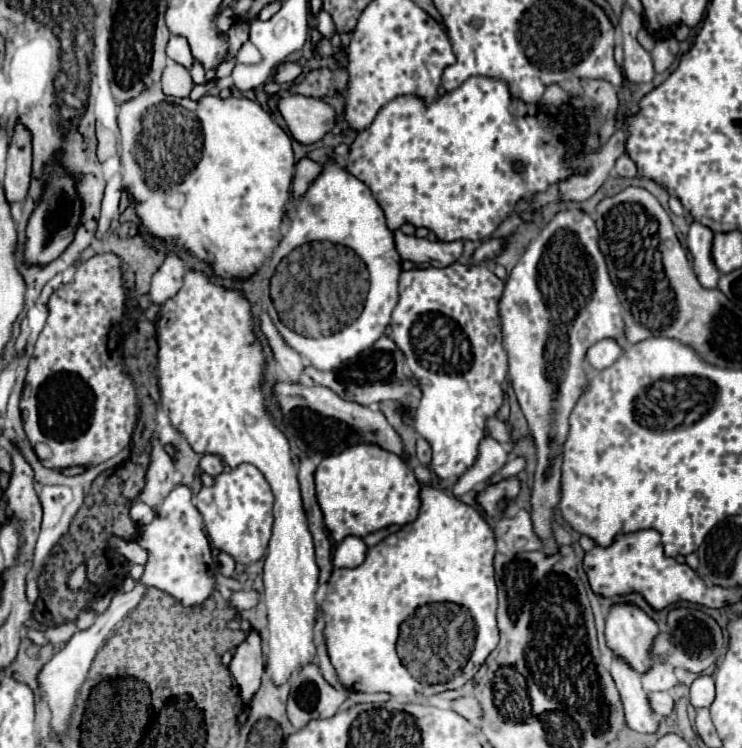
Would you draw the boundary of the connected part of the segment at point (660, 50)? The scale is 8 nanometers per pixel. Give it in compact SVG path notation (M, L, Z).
M670 38L670 40L656 42L656 46L650 54L652 54L652 60L654 60L654 70L664 72L674 62L674 56L678 54L678 40Z

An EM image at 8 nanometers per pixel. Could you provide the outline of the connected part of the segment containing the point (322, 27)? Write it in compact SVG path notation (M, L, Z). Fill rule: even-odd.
M326 10L318 12L318 30L326 38L332 38L332 34L334 34L334 22Z

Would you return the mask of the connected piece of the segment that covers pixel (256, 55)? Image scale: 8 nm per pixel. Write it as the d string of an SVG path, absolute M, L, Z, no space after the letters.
M244 42L240 52L238 52L238 62L242 62L242 64L258 64L258 60L262 60L258 48L254 48L254 44L250 44L250 42Z

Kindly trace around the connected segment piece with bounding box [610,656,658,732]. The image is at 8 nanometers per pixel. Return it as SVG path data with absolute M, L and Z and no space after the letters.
M620 656L612 658L610 674L622 698L626 724L636 732L656 732L658 720L654 712L650 712L650 704L646 700L648 694L642 690L640 674Z

